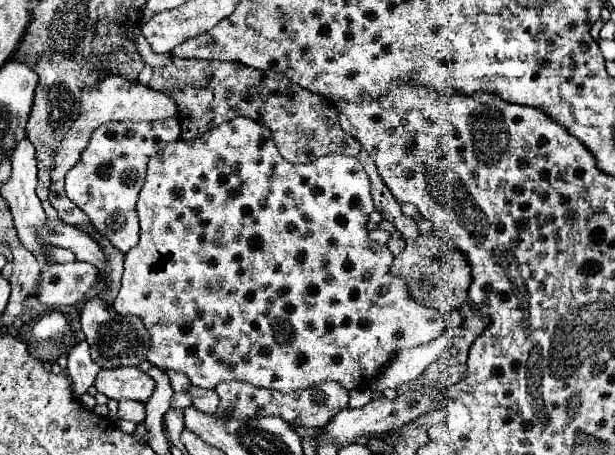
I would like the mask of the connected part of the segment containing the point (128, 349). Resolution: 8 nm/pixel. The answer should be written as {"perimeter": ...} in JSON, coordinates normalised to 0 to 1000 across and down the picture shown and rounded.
{"perimeter":[[[150,655],[130,686],[133,730],[146,756],[150,791],[163,809],[195,809],[195,804],[224,804],[241,787],[244,774],[244,734],[224,695],[198,695],[182,673],[172,673],[169,659]]]}

